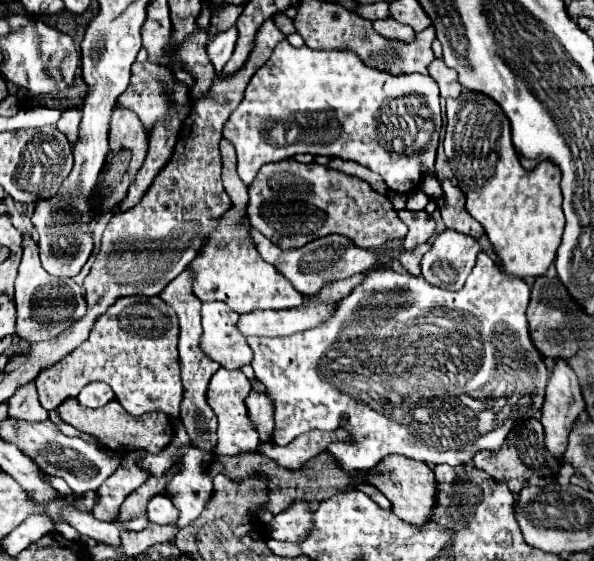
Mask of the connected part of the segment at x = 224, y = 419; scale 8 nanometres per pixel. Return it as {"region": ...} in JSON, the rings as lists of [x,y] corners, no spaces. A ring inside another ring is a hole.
{"region":[[[219,369],[207,387],[207,403],[211,405],[211,409],[215,411],[217,419],[219,419],[219,445],[215,449],[217,455],[239,455],[245,451],[255,451],[255,447],[259,447],[259,435],[255,431],[255,425],[249,419],[247,413],[247,405],[245,405],[245,397],[251,391],[251,383],[249,379],[239,371],[229,371],[229,369]]]}

